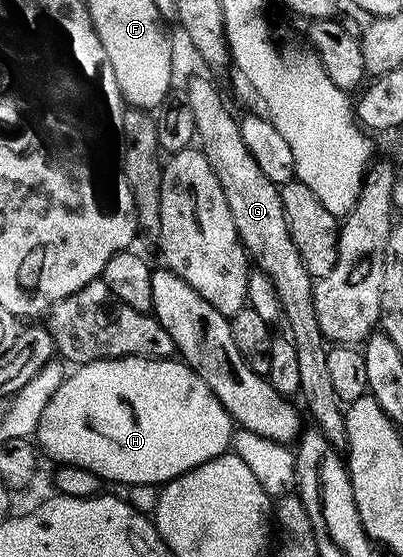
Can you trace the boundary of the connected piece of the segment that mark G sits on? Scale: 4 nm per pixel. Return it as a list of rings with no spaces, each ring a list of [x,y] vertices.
[[[206,77],[194,78],[185,88],[185,97],[195,115],[198,145],[227,196],[228,207],[231,208],[241,242],[253,257],[256,267],[275,284],[282,315],[289,326],[290,339],[299,354],[300,395],[315,420],[314,425],[338,452],[346,451],[349,437],[346,434],[345,414],[335,396],[331,376],[328,375],[329,350],[315,312],[314,279],[290,236],[280,189],[262,175],[257,159],[251,156],[242,138],[240,123],[233,118],[216,86],[207,81]]]

